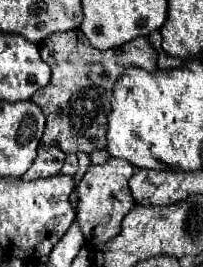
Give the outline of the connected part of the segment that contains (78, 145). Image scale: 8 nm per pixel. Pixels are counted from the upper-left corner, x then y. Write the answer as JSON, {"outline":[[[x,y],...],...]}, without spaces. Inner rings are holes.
{"outline":[[[80,29],[48,35],[40,43],[40,53],[52,69],[50,83],[42,87],[42,91],[36,91],[32,97],[32,101],[40,105],[42,113],[46,115],[46,129],[40,143],[58,145],[64,153],[92,153],[98,147],[106,147],[106,121],[102,121],[102,117],[110,113],[110,95],[116,79],[124,73],[127,66],[154,71],[158,61],[158,53],[150,45],[148,37],[130,41],[130,48],[100,51],[88,43],[86,35],[82,35]],[[124,56],[129,56],[130,61],[125,61]]]}

